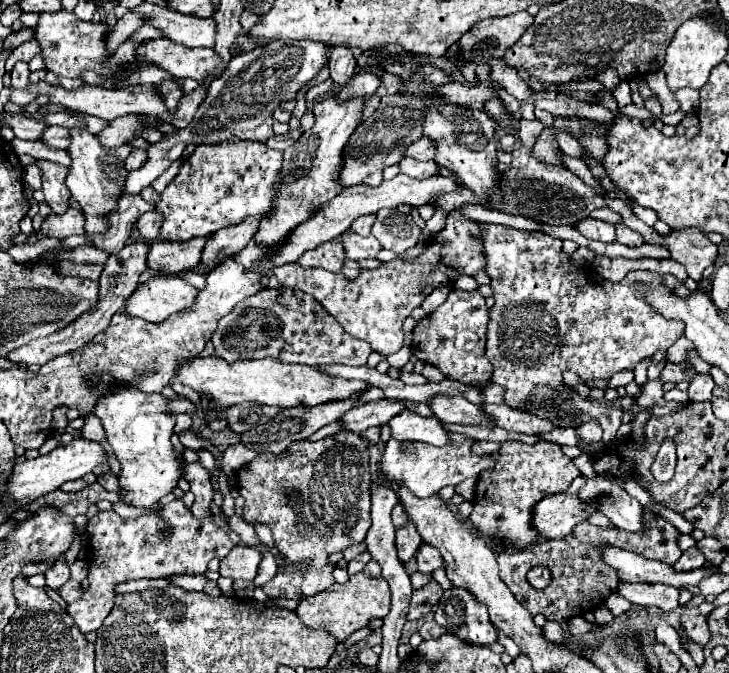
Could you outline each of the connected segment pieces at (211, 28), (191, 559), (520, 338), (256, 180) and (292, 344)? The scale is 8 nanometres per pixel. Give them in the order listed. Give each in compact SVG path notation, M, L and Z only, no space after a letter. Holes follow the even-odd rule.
M143 2L141 6L133 8L133 12L151 16L149 24L163 30L163 34L173 42L181 42L183 46L215 48L217 24L213 18L187 16L187 14L181 14L169 8L161 8L149 2Z
M173 500L171 504L167 504L161 512L165 512L165 516L157 516L157 514L145 514L139 516L135 520L123 520L121 516L117 516L113 510L105 510L99 512L95 518L89 520L87 530L89 530L89 548L91 548L91 560L89 560L89 588L83 594L81 600L73 602L67 606L67 614L75 620L75 624L79 626L79 630L83 634L99 630L99 626L103 624L103 620L107 618L107 614L113 608L113 588L115 584L123 582L123 580L131 580L131 578L167 578L173 574L205 574L207 572L207 562L211 558L225 558L231 548L235 546L231 542L231 538L227 536L227 532L223 532L213 516L207 518L195 518L181 500ZM161 522L169 522L171 524L171 534L169 536L161 536L159 528Z
M485 224L483 246L487 268L491 278L495 306L489 312L487 326L487 358L495 366L493 382L505 388L505 404L511 408L523 408L533 386L543 382L553 388L563 386L563 370L573 370L579 378L611 378L615 372L635 368L643 358L651 358L657 350L667 350L675 340L683 336L685 324L661 316L645 296L633 288L635 282L649 284L649 288L665 286L663 276L657 272L637 270L629 272L621 282L609 282L595 272L593 266L575 268L571 256L563 252L563 244L543 232L521 232L511 226Z
M227 138L221 144L197 146L195 152L183 160L179 174L169 182L157 202L157 212L165 218L161 238L187 242L189 238L209 236L219 228L271 210L281 182L281 162L283 152L271 150L261 142Z
M265 288L259 294L239 302L227 316L223 316L211 334L215 356L227 362L253 358L281 358L293 364L347 364L365 366L371 354L369 344L353 338L343 330L333 314L329 314L311 294L295 288ZM243 320L243 324L237 324Z

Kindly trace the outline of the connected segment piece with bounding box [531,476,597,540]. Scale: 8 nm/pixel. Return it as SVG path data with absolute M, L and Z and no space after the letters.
M577 476L569 490L559 494L549 494L533 506L531 524L541 540L565 538L577 522L585 522L591 512L597 512L593 504L585 506L577 498L577 490L583 486L583 478Z

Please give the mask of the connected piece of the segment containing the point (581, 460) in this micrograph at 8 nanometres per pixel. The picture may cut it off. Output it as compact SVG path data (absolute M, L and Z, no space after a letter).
M581 454L581 456L573 458L573 462L575 462L575 466L579 468L581 474L585 474L585 476L597 476L595 470L593 470L593 460L591 460L589 454Z

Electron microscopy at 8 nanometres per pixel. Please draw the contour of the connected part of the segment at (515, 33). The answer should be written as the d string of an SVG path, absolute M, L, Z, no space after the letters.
M529 12L483 20L461 36L461 58L475 64L485 64L489 58L501 58L531 24L533 16Z

